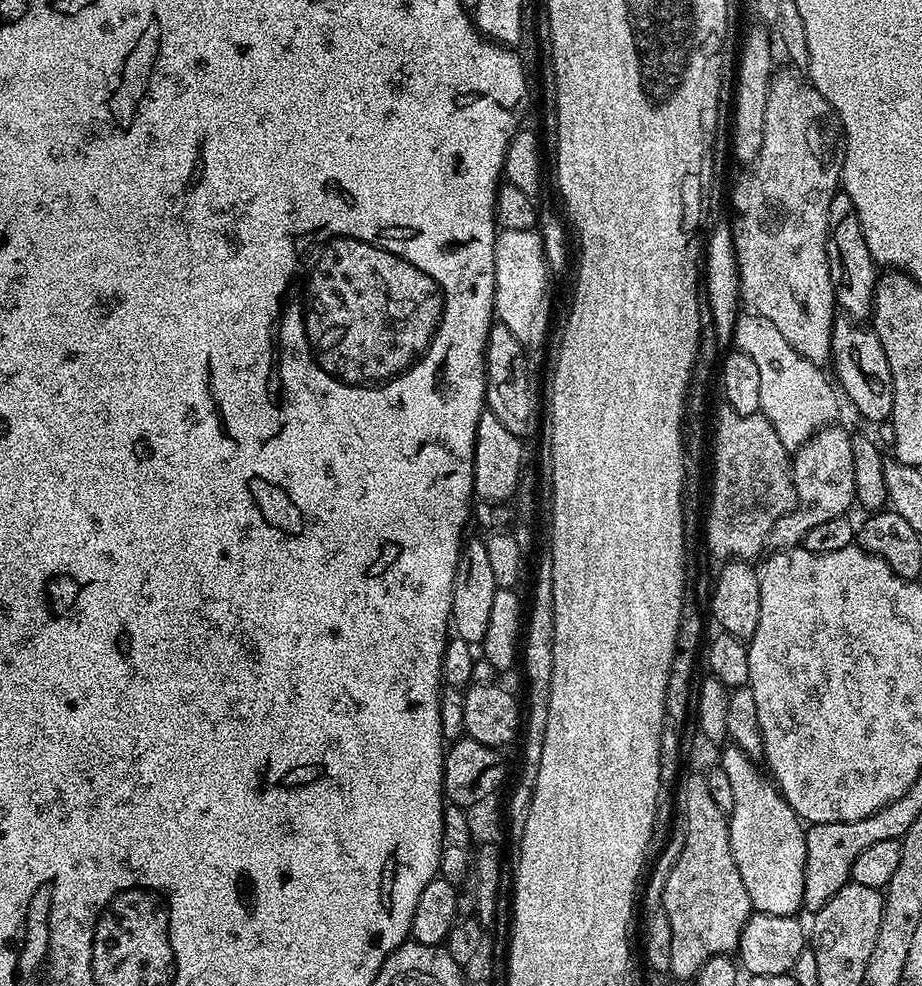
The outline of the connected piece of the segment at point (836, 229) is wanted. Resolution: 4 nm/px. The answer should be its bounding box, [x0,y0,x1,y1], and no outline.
[826,190,878,321]

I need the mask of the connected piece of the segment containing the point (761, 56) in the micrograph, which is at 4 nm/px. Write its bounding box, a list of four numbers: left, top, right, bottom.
[730,26,774,166]

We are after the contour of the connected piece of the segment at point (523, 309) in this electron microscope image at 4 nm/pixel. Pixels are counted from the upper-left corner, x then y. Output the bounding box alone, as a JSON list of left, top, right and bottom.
[494,229,552,350]

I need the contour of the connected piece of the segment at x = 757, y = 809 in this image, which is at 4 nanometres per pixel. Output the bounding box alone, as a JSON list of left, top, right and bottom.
[718,746,805,917]

